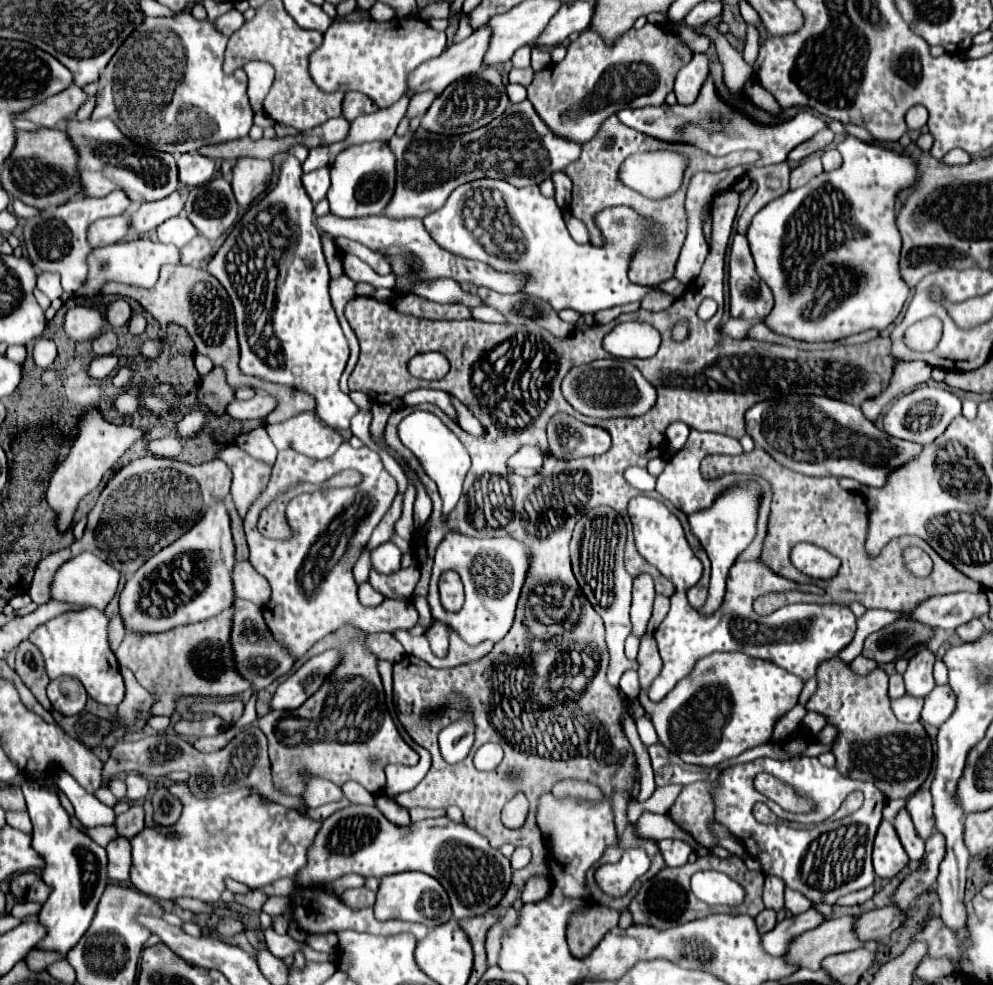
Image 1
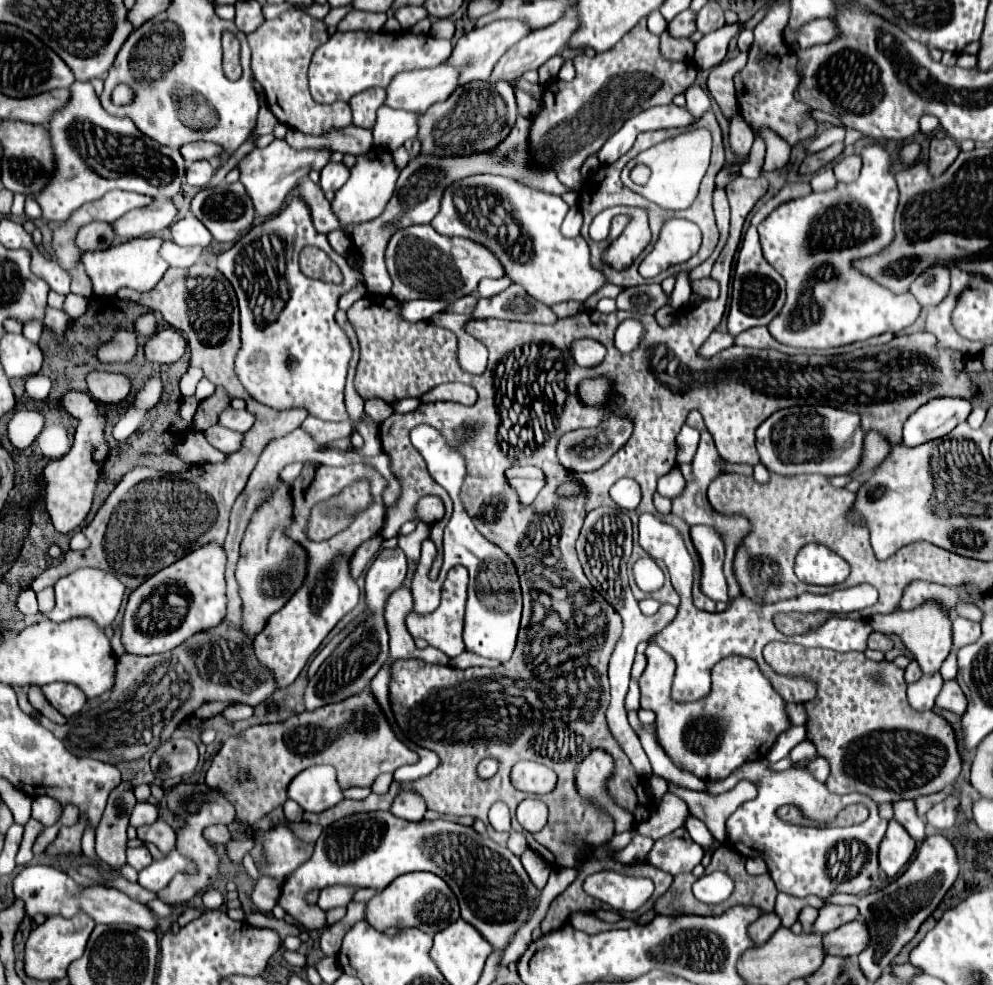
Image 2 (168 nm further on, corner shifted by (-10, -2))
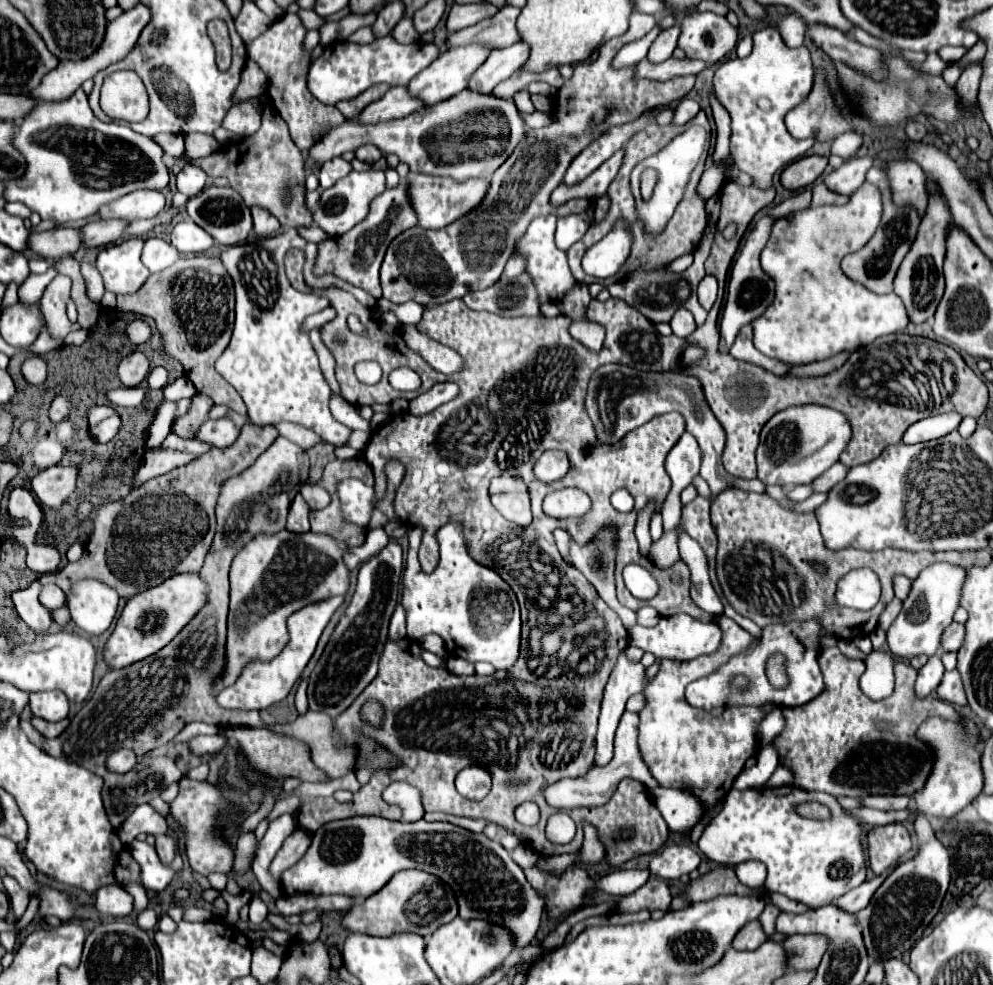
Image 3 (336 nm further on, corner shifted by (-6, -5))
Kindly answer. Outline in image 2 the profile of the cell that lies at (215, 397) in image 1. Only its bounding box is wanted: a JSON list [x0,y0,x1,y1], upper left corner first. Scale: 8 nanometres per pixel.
[195,388,229,432]

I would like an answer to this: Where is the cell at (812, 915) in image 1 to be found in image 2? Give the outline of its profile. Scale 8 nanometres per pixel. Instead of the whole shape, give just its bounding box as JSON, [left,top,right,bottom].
[815,904,859,934]

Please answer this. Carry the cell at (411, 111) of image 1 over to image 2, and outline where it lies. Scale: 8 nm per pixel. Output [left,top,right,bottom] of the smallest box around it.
[373,106,419,152]

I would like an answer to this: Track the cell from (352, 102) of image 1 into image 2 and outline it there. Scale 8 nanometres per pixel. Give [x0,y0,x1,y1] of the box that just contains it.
[349,88,385,128]

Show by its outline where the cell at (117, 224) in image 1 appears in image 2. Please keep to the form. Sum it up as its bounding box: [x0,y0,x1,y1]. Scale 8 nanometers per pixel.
[75,222,115,252]

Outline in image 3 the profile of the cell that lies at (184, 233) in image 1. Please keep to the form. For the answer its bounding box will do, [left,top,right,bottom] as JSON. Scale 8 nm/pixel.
[171,221,213,253]

